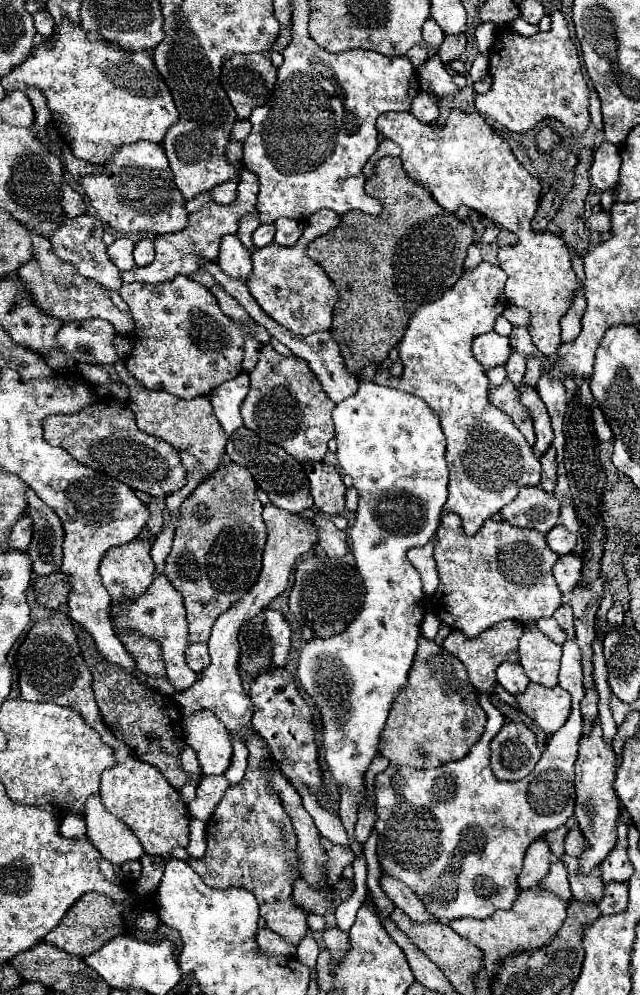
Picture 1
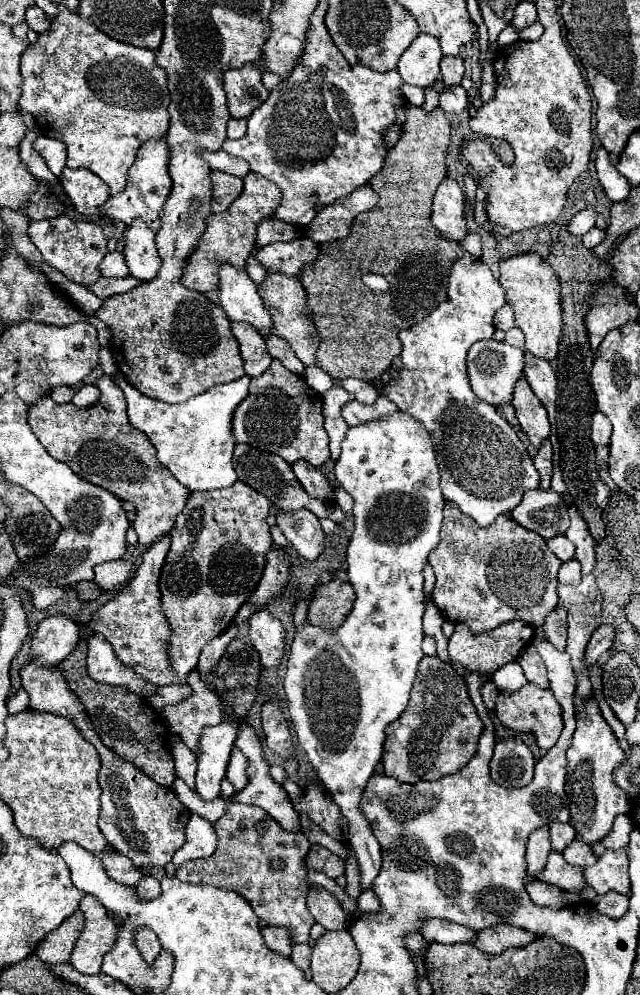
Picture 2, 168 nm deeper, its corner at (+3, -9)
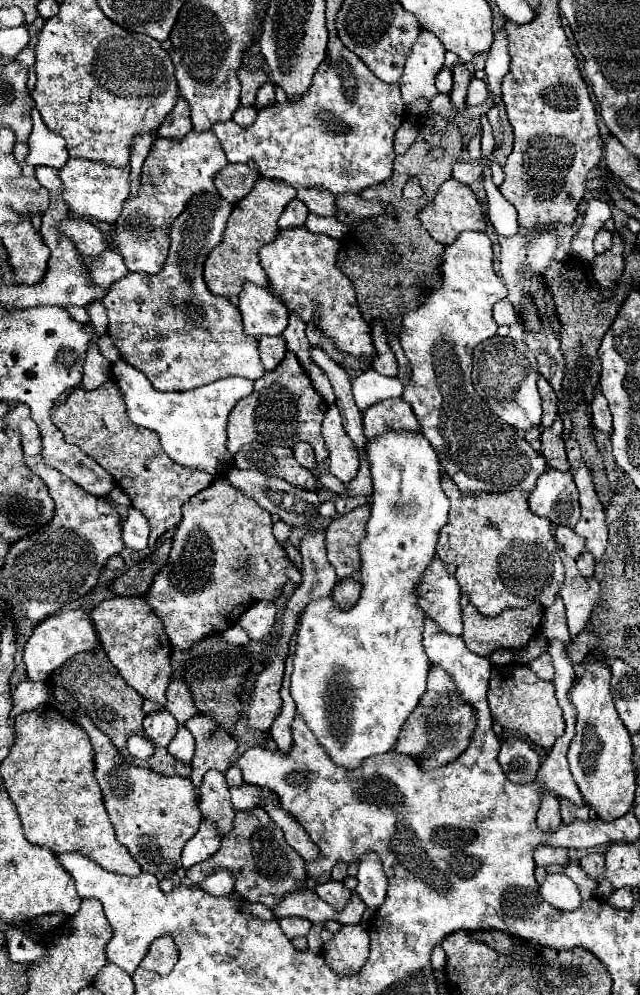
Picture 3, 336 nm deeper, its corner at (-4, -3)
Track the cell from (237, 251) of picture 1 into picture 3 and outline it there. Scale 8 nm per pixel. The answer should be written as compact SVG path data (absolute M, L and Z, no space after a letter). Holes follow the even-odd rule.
M243 283L237 307L243 317L245 333L257 339L261 335L281 335L287 327L287 307L265 287Z

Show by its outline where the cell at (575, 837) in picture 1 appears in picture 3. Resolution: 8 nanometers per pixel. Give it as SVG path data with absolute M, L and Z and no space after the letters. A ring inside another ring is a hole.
M587 853L585 857L579 859L579 865L583 867L583 871L591 877L599 877L601 869L605 867L605 857L603 853Z

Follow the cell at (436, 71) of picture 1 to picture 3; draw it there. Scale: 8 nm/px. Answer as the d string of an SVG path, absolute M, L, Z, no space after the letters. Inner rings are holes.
M471 79L471 85L467 89L465 103L467 105L481 105L487 99L487 85L481 79Z

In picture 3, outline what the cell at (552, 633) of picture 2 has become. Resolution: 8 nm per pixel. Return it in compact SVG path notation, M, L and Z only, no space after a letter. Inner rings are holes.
M557 597L555 603L545 609L543 613L543 623L541 623L541 631L545 637L549 639L559 639L563 643L569 643L569 629L567 629L567 615L565 615L565 605L563 599Z

